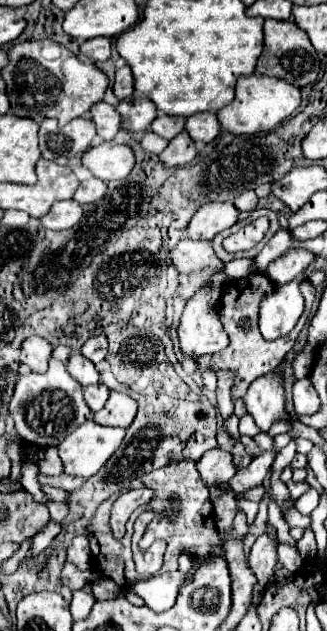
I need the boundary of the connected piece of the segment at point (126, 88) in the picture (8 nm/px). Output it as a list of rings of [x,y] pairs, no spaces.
[[[128,65],[122,69],[116,69],[116,79],[114,79],[114,95],[118,99],[128,99],[134,93],[134,77]]]

